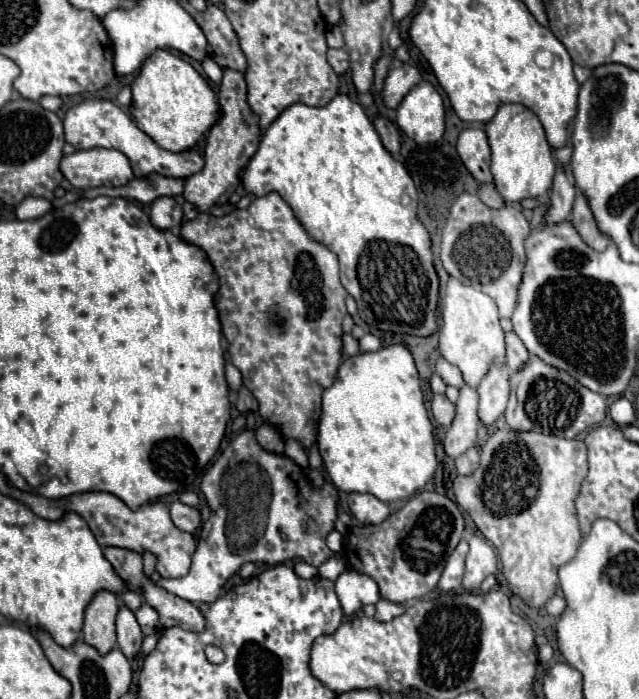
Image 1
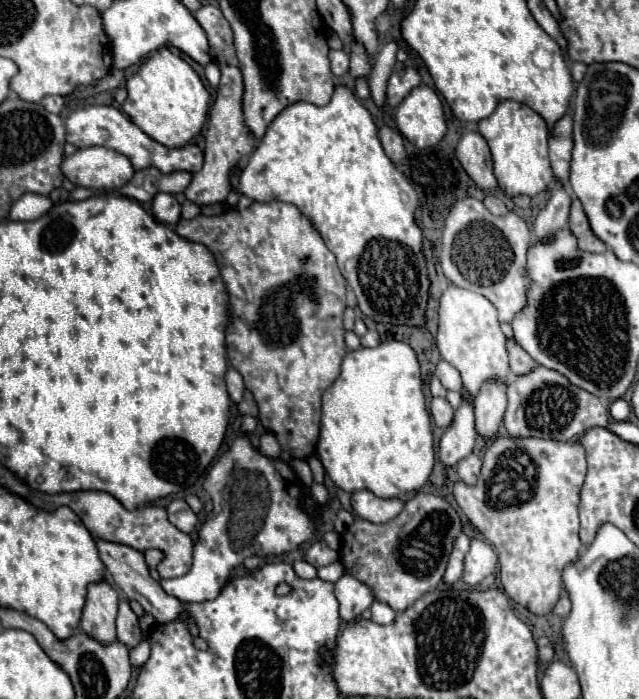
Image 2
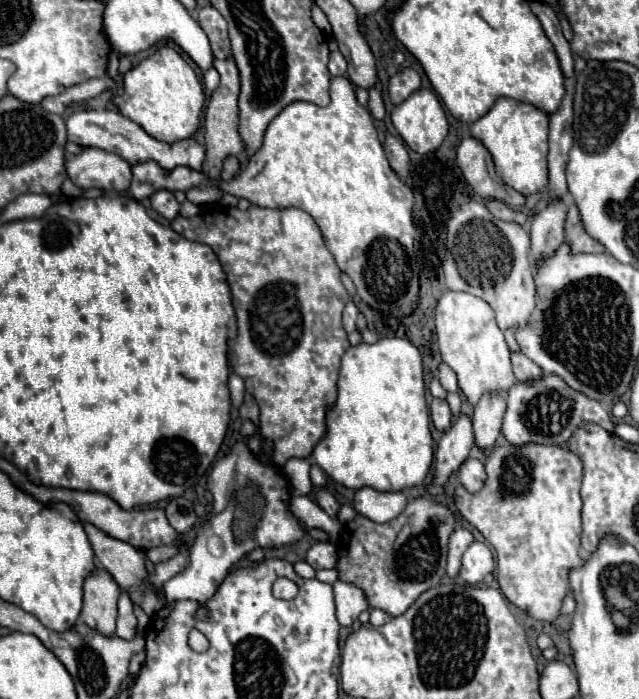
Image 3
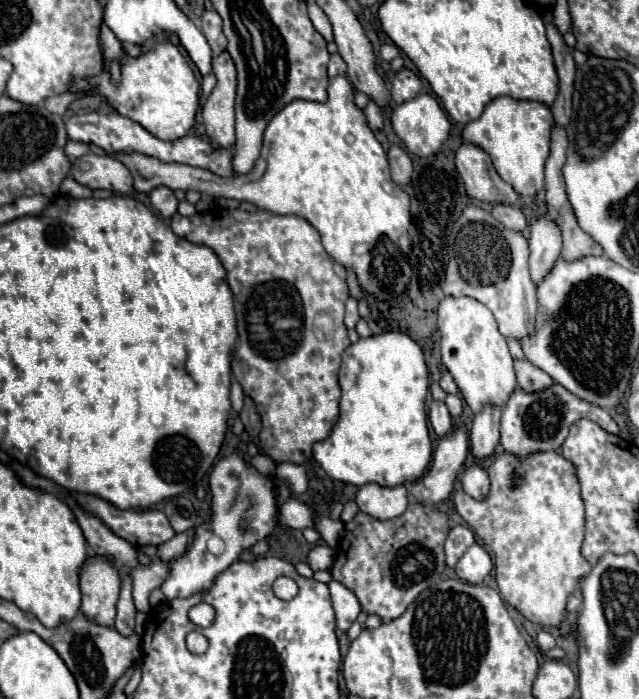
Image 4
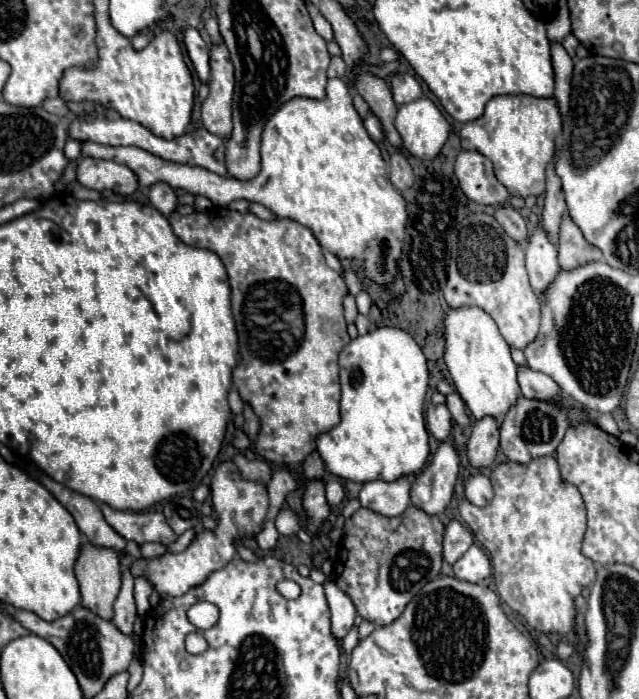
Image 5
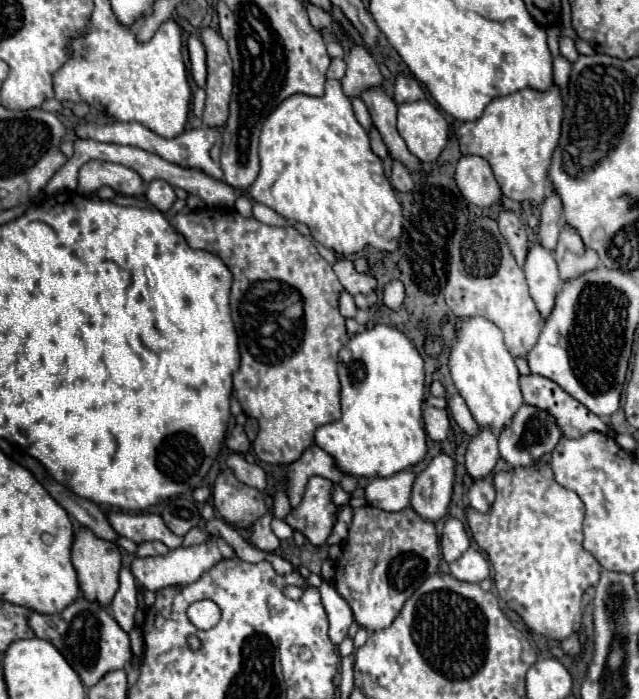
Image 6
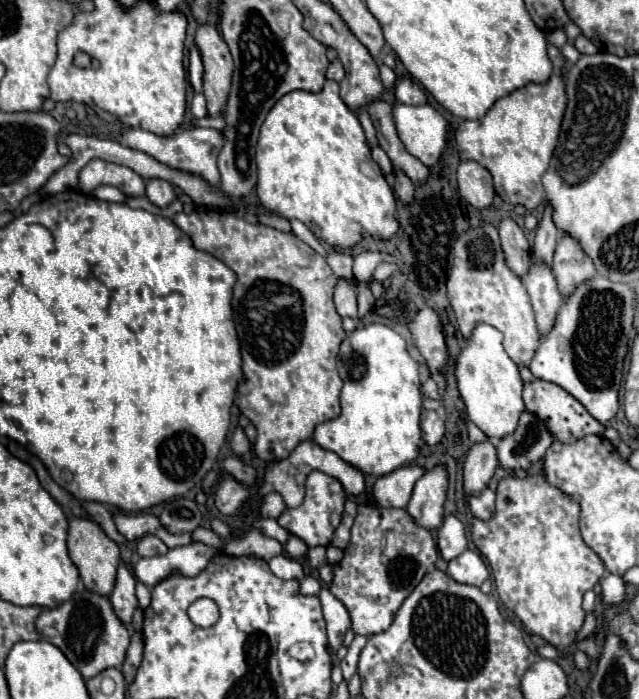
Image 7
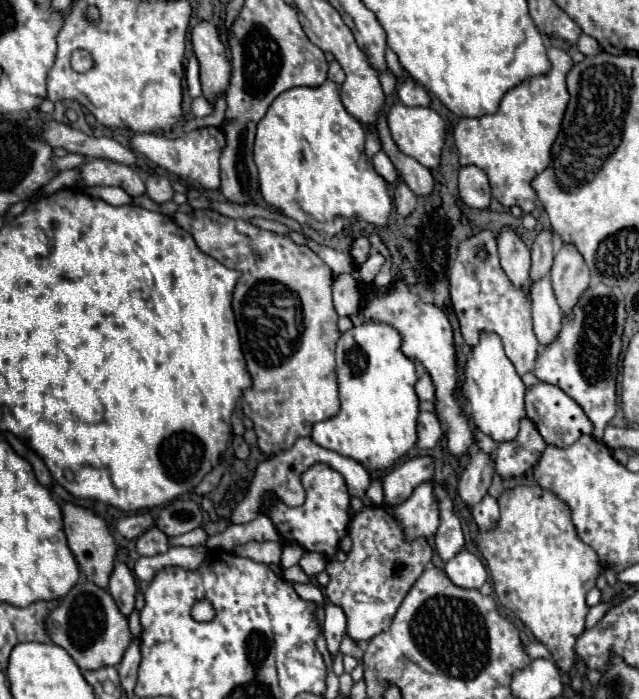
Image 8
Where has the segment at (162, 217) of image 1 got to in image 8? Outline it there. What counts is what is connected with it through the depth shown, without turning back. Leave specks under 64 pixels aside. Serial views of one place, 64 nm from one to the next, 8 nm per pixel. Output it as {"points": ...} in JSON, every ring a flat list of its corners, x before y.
{"points":[[150,174,146,180,146,194,154,202,168,202,174,196,174,190,170,186,170,180,160,174]]}

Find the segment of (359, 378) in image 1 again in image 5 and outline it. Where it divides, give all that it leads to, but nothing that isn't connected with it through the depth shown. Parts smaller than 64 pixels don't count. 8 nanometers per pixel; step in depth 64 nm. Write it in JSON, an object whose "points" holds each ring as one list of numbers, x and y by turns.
{"points":[[376,328,354,338,340,352,342,420,316,438,328,472,354,482,396,480,418,472,428,454,424,398,428,390,426,358,414,338,400,328]]}

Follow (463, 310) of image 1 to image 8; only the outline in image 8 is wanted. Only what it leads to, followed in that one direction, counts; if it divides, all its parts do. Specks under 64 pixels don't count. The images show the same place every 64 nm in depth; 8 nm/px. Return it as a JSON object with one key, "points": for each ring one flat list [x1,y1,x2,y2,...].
{"points":[[482,334,480,344,472,348,472,356,468,358,464,376,466,378,462,384,462,392,470,402,470,408,472,408,470,416,476,428,482,430,486,436,490,436,498,444,514,440,520,428,520,420,526,416,524,412,526,386,516,374,508,356,504,354,502,342,496,334]]}

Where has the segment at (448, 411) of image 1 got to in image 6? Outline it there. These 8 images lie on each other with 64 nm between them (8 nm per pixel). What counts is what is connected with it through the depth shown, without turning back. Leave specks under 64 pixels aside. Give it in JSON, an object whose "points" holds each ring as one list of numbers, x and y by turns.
{"points":[[426,406,424,412,422,412,422,416,424,416,426,434,428,434,434,442,442,442,442,440,448,436,448,430,450,430,446,410,438,410,438,408]]}

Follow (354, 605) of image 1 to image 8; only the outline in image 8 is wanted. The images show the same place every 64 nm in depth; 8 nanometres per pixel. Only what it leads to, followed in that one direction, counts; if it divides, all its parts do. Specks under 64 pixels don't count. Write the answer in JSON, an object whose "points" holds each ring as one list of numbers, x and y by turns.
{"points":[[324,602,324,610,326,610,326,622,324,622,324,636,326,636,326,644,328,644,328,652,334,656,338,654,340,642,346,634,346,616,342,612,342,608]]}

